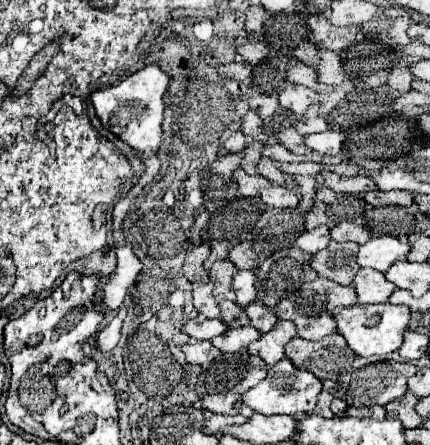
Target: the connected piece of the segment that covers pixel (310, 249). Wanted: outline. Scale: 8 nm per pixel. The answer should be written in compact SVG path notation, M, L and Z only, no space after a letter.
M321 225L321 227L315 227L313 231L305 231L303 235L297 237L297 247L305 253L317 253L321 251L325 245L329 245L329 227Z

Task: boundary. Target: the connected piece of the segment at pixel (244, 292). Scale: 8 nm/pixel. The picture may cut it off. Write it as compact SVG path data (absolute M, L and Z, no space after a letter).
M237 271L233 277L233 293L235 293L235 303L239 307L245 307L255 301L255 275L253 271Z

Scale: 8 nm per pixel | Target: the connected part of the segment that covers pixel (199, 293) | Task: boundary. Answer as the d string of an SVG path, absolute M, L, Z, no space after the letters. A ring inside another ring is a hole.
M213 283L195 285L193 287L193 305L205 317L219 317L219 307L217 307L211 291L213 291Z

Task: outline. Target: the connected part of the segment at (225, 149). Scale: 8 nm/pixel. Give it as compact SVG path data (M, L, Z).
M237 131L237 133L233 133L227 141L222 143L218 149L218 155L219 157L231 153L242 153L243 155L243 149L247 147L247 143L249 143L249 139L241 131Z

